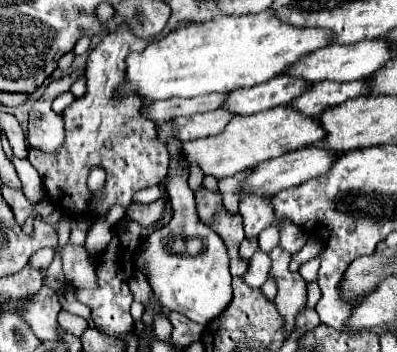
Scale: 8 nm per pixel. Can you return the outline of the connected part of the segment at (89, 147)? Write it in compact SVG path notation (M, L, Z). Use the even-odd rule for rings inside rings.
M127 25L105 35L87 59L87 93L81 99L75 99L75 103L63 113L67 129L63 147L55 153L29 149L29 161L43 181L47 199L61 213L83 217L89 223L89 229L103 219L101 215L105 215L111 205L129 205L135 191L161 185L163 175L169 169L169 151L157 141L155 125L139 115L141 99L129 95L115 101L113 95L125 77L125 57L147 45L149 39L135 37ZM93 167L101 167L107 173L105 187L97 193L87 187L87 175Z

